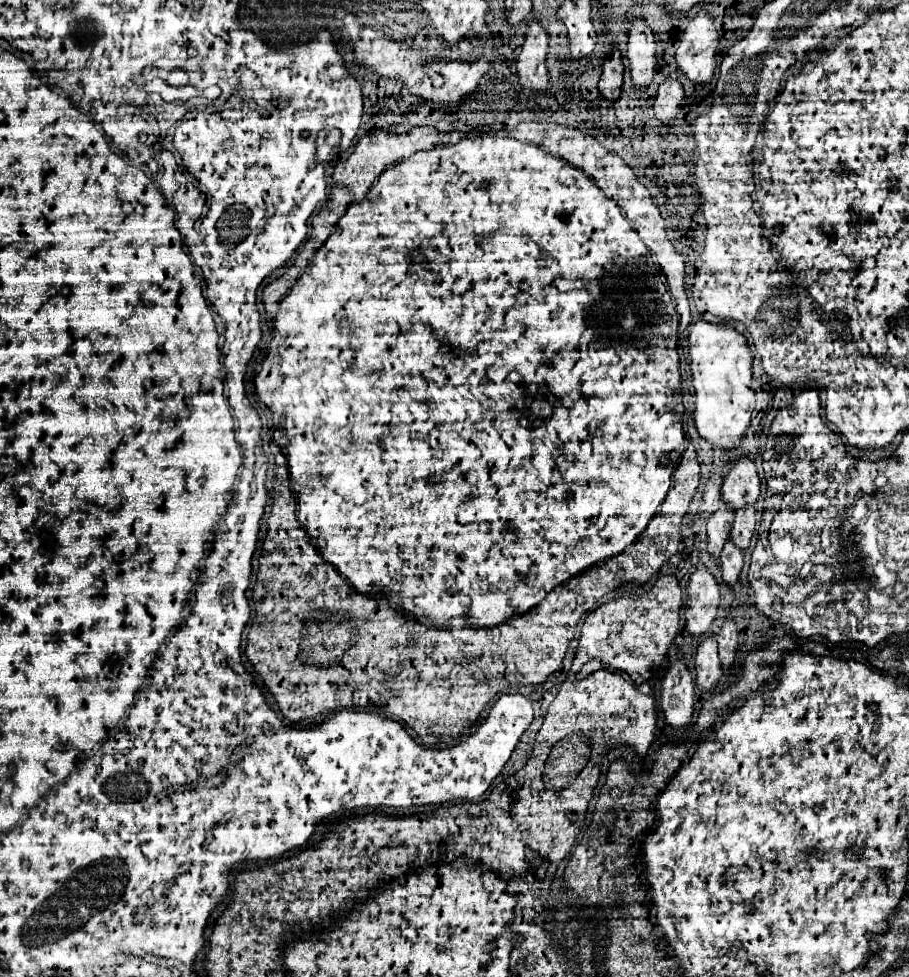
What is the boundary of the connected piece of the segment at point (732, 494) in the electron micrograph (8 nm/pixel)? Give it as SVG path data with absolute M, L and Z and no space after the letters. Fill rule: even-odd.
M741 455L735 461L729 461L727 467L729 471L723 477L723 501L727 501L733 509L753 505L761 489L755 461L749 455Z

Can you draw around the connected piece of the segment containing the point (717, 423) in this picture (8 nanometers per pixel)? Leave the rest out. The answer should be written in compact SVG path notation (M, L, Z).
M701 319L693 323L693 333L689 333L689 355L697 397L693 421L699 435L715 449L737 447L755 409L755 391L751 387L753 357L745 335L729 325L715 325Z

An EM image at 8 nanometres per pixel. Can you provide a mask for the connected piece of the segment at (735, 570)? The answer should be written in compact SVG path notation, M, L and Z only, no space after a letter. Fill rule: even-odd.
M727 539L725 547L723 547L723 551L719 555L719 563L723 567L723 581L735 583L739 579L739 573L743 567L743 553L731 539Z

